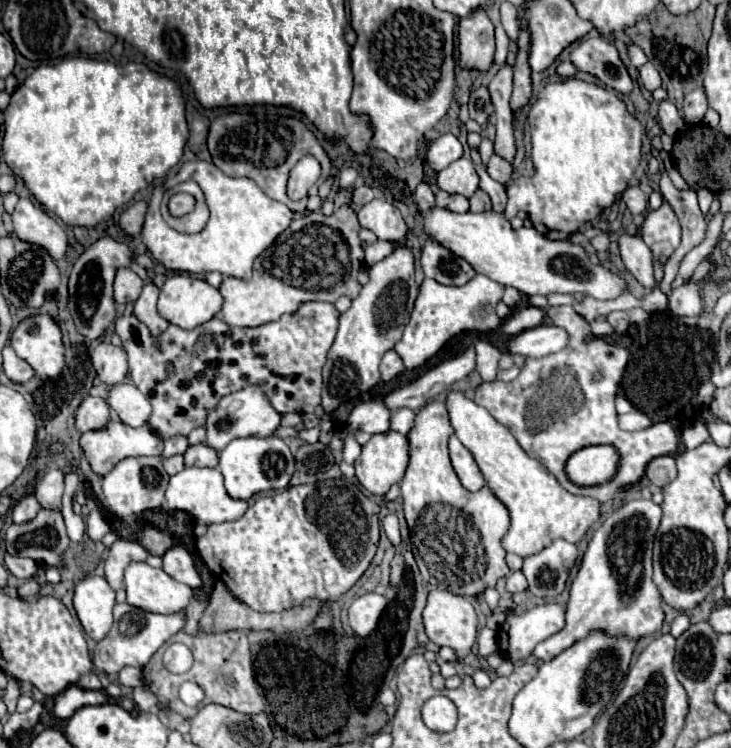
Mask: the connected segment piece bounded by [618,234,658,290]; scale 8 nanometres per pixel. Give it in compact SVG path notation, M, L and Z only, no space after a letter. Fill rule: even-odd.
M620 234L618 240L620 246L620 256L626 266L626 270L644 286L644 288L656 288L656 278L654 278L654 268L652 268L652 254L650 248L642 242L638 236L626 236Z

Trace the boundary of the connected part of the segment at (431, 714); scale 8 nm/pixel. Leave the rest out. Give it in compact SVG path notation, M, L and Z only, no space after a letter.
M434 696L424 704L422 718L428 728L432 728L436 732L450 732L450 730L454 730L458 712L456 712L454 702L450 702L446 696Z

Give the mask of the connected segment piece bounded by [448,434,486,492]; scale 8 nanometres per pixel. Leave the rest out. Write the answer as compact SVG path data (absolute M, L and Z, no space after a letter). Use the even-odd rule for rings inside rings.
M450 436L450 442L448 442L448 450L450 450L450 460L452 460L452 466L462 482L462 486L470 492L476 492L480 490L486 480L482 478L482 472L478 468L478 464L474 462L474 456L472 452L458 440L458 436Z

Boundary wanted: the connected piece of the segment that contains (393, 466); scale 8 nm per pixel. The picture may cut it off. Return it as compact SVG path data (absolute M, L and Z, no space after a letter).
M400 432L374 434L354 464L356 478L368 492L384 496L392 484L402 480L410 458L408 448L408 438Z

